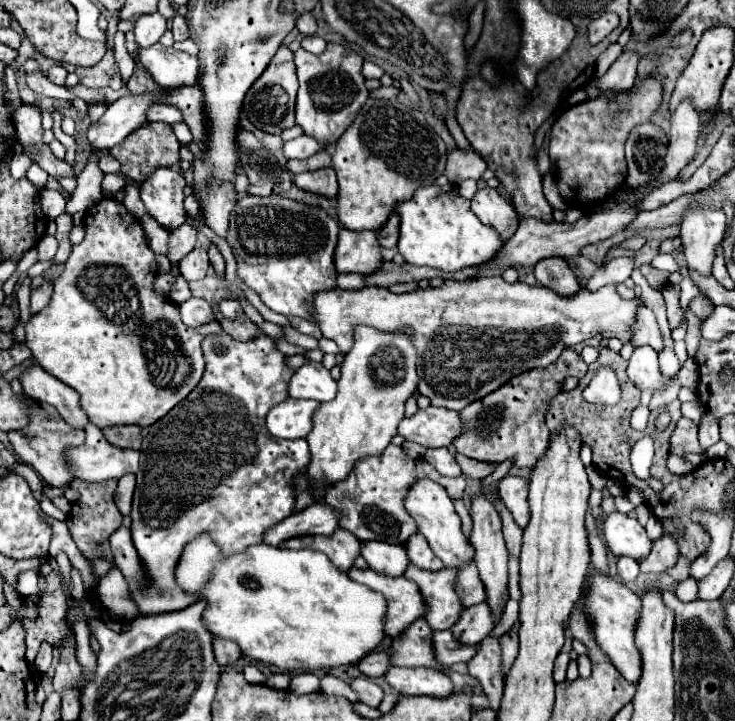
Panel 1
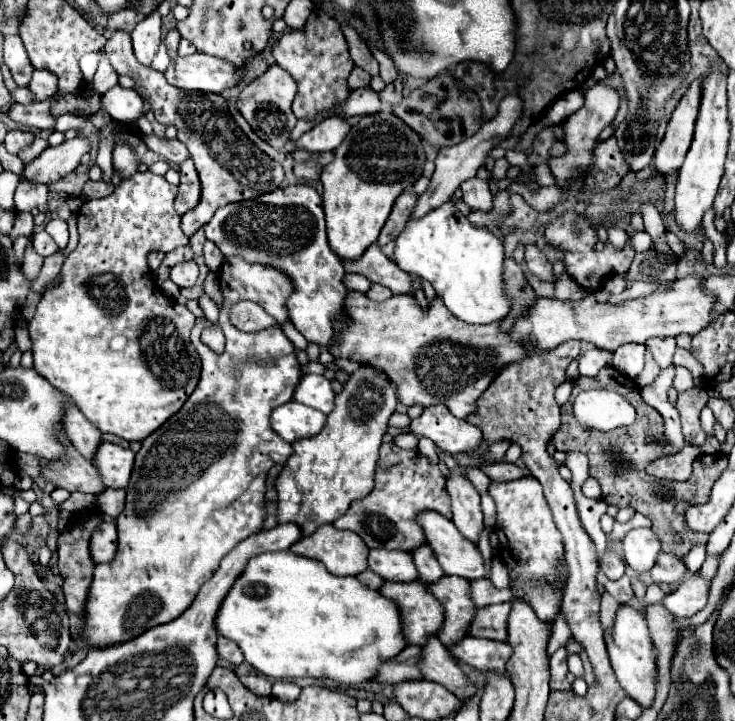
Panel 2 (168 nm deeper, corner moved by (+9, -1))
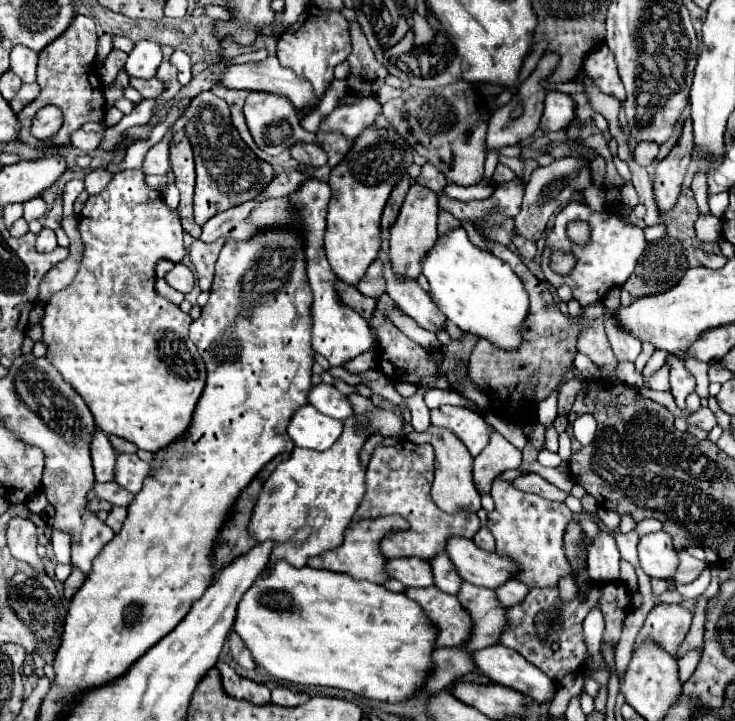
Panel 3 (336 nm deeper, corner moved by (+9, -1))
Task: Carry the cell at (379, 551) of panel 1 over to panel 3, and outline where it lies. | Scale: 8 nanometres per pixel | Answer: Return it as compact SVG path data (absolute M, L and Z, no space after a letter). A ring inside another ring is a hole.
M390 558L386 560L386 572L390 578L400 580L404 586L426 588L434 584L430 564L422 558Z

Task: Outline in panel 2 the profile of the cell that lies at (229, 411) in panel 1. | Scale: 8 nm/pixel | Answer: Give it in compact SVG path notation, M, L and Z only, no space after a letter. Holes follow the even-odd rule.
M234 256L224 258L218 270L218 284L224 300L218 324L226 336L226 350L216 354L212 348L202 344L200 332L210 326L210 322L206 318L196 318L190 340L202 360L200 382L182 410L150 434L136 454L132 478L126 490L126 508L116 518L118 550L114 562L96 564L94 568L84 628L76 638L76 646L80 650L122 644L158 624L178 618L192 604L200 586L216 572L220 560L238 542L260 530L266 514L266 474L276 462L286 462L292 454L292 446L274 434L270 414L274 408L294 398L294 386L298 386L298 378L302 378L294 344L282 332L282 324L288 320L286 298L294 292L294 282L290 282L290 276L274 266L250 264L244 258ZM238 300L258 302L276 320L276 324L250 334L236 330L228 320L228 312Z

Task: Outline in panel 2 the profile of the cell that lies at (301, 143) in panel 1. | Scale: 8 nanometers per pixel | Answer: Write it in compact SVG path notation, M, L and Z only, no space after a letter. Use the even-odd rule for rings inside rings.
M326 118L318 126L314 126L310 132L306 132L296 146L306 148L310 152L324 152L324 150L336 150L346 134L350 132L350 124L344 118Z

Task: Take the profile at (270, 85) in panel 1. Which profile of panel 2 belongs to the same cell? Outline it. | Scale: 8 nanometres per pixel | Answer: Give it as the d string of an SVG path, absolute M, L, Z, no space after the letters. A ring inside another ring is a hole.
M274 64L262 76L252 80L242 90L240 100L238 100L238 110L246 118L246 122L252 126L252 130L276 150L280 150L290 140L290 132L296 126L296 116L290 108L294 94L296 94L294 80L290 78L290 74L286 70L282 70L278 64Z

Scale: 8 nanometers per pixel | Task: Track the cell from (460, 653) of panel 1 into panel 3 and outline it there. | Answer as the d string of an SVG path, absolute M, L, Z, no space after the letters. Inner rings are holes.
M494 644L472 654L474 664L486 674L492 682L514 688L522 694L532 696L536 702L546 702L552 698L554 682L534 664L526 662L516 650L510 650L502 644Z

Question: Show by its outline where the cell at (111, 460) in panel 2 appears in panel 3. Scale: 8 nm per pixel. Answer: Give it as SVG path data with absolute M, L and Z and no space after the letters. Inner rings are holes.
M118 454L116 456L114 480L118 486L136 494L142 488L146 474L150 474L150 466L148 466L148 462L142 462L136 454Z

